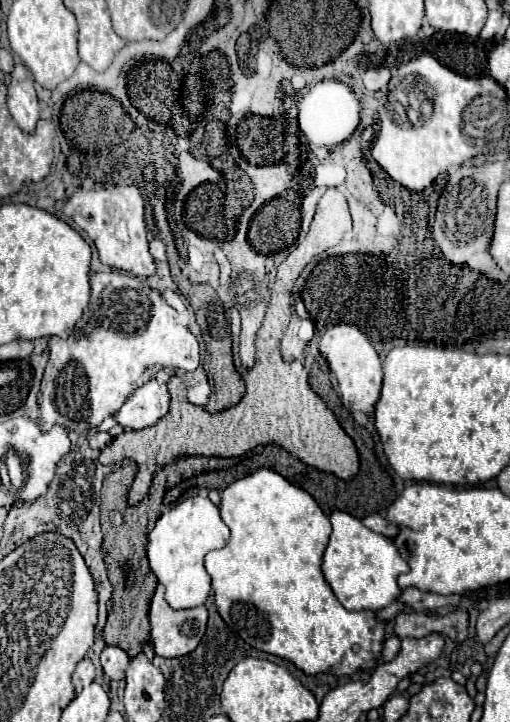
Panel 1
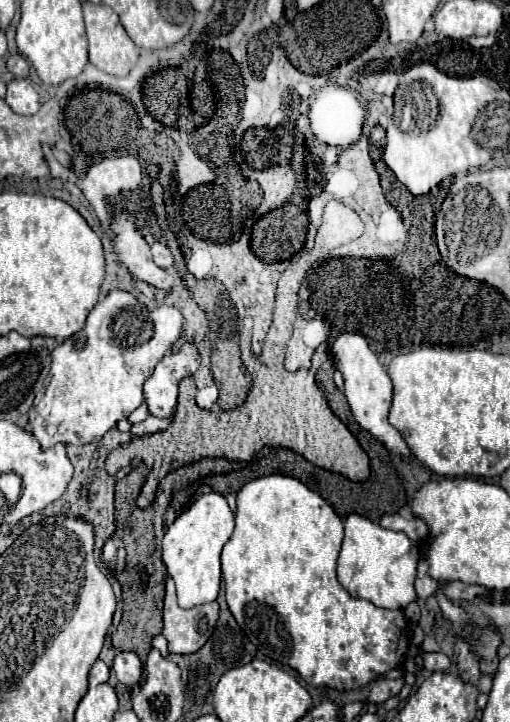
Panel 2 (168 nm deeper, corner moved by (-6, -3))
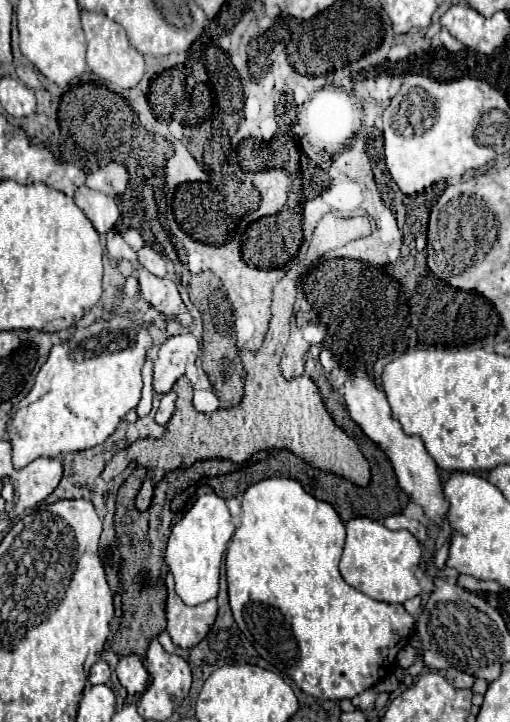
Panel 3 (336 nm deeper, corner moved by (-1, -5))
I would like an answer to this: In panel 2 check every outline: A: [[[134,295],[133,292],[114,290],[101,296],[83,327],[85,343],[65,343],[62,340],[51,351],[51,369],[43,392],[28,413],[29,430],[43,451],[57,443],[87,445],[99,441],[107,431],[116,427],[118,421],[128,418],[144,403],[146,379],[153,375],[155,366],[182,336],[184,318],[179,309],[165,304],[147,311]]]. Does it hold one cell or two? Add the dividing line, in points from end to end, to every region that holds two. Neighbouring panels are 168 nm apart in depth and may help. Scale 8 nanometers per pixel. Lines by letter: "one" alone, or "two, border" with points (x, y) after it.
A: one

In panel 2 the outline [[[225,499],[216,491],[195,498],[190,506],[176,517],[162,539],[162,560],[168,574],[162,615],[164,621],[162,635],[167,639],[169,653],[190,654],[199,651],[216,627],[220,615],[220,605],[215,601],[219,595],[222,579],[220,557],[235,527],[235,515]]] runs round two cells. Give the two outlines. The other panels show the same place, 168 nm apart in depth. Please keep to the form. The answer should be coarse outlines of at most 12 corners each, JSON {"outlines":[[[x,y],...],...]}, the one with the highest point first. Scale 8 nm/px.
{"outlines":[[[216,491],[165,531],[179,607],[217,599],[235,515]],[[167,577],[162,635],[169,653],[199,651],[220,605],[179,607]]]}

